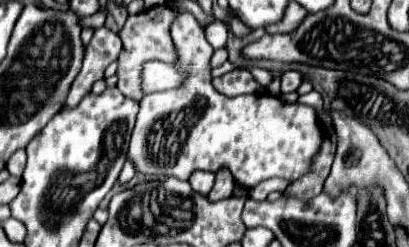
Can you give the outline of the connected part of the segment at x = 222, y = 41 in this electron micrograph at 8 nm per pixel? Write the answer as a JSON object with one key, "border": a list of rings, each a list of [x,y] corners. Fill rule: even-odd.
{"border":[[[214,21],[212,25],[206,27],[206,39],[214,49],[224,47],[226,45],[226,37],[228,37],[228,31],[226,31],[226,25],[222,21]]]}

